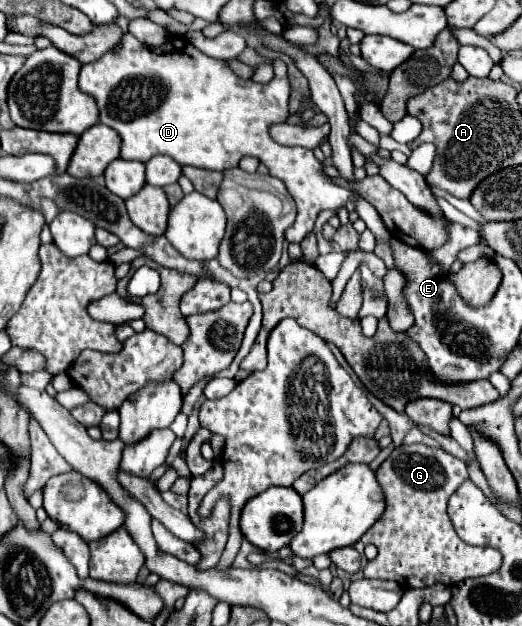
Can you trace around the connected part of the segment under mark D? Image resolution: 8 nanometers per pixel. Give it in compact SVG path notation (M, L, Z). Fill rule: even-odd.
M123 34L119 48L109 50L97 62L85 64L79 74L79 88L91 94L99 106L99 118L109 128L117 130L123 138L121 158L147 162L151 156L167 154L175 158L181 166L197 166L205 170L225 172L227 168L237 168L243 156L253 156L263 162L271 176L285 182L289 194L297 204L297 218L291 228L285 230L287 242L301 242L315 224L315 218L321 210L339 210L353 198L353 194L331 182L323 172L323 164L315 160L313 152L307 148L287 148L277 144L269 136L269 128L289 118L289 78L287 66L283 60L273 62L275 76L269 84L257 84L253 80L243 80L235 76L225 60L211 58L199 52L187 38L169 36L161 46L147 46L131 34Z

